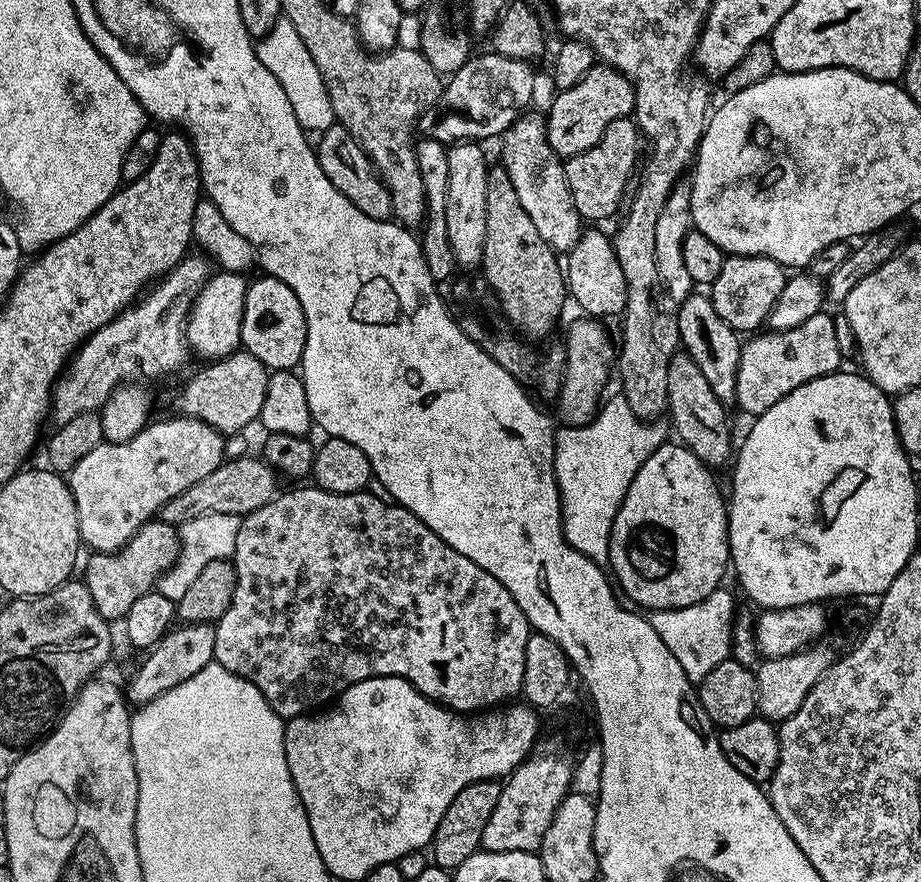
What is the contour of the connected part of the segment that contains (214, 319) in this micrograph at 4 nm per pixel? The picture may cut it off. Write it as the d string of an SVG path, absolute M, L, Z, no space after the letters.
M217 271L213 273L207 283L201 288L195 303L188 316L188 324L185 332L188 338L188 345L193 353L200 354L204 360L220 359L237 351L241 347L241 324L242 312L245 309L245 292L248 289L248 280L245 275L232 272Z

